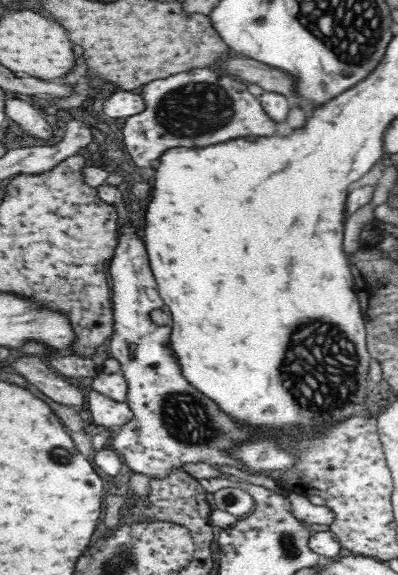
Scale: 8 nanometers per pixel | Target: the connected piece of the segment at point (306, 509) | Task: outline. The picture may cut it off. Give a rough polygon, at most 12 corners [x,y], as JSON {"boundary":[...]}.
{"boundary":[[287,494],[291,514],[309,526],[333,526],[335,512],[327,506],[315,506],[309,496]]}

